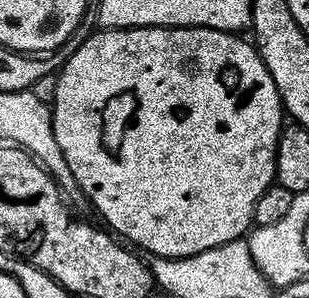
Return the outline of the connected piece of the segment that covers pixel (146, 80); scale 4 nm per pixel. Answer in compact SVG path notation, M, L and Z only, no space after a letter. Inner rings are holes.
M141 25L138 29L100 28L98 31L92 33L89 39L85 39L85 43L81 43L81 47L77 47L77 51L73 51L73 55L63 65L63 68L58 70L57 74L56 93L54 100L50 103L51 122L53 123L53 131L57 135L57 147L61 147L61 155L65 155L65 163L69 163L69 171L73 171L73 179L79 184L80 194L84 198L87 196L91 200L92 207L103 216L104 222L102 221L102 224L112 234L118 235L124 242L130 243L132 246L140 245L140 247L135 247L147 253L156 253L162 257L188 257L189 255L197 255L201 251L209 251L209 247L217 247L221 243L238 241L252 228L253 207L257 203L257 199L261 199L261 191L268 189L275 181L275 156L277 155L279 135L285 128L285 110L283 101L279 98L277 83L273 83L273 75L269 75L269 71L261 59L259 50L255 48L248 38L246 41L243 35L239 33L226 33L220 29L206 29L205 27L197 27L196 25L190 27Z

